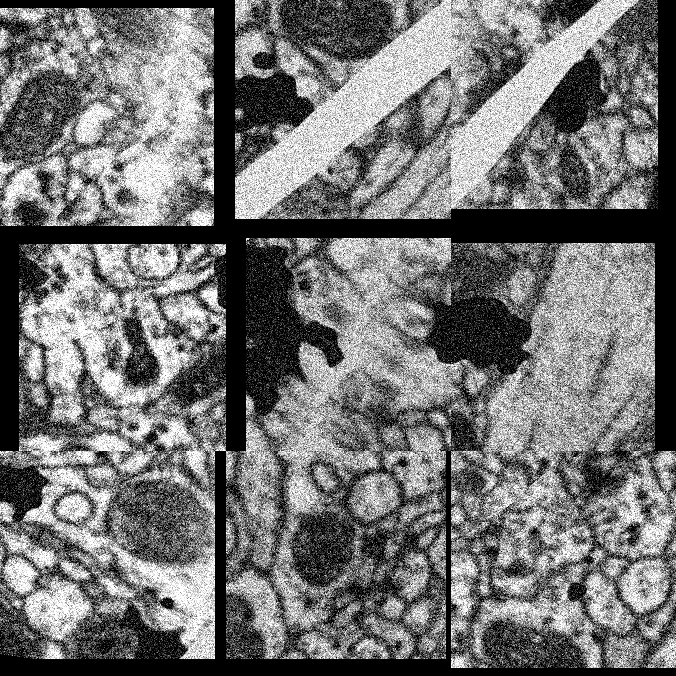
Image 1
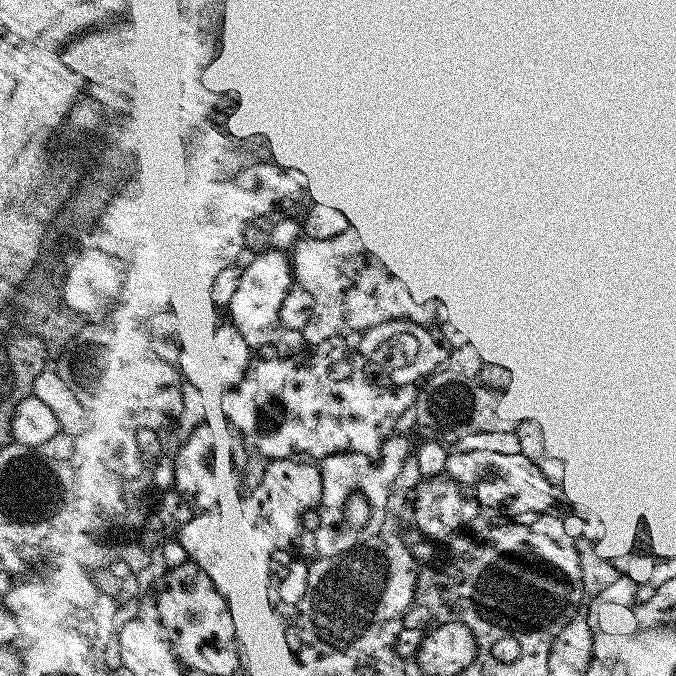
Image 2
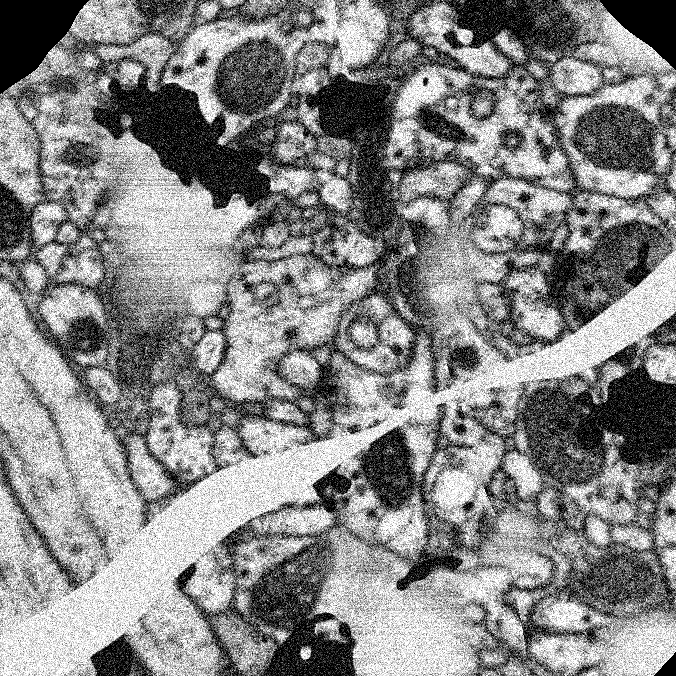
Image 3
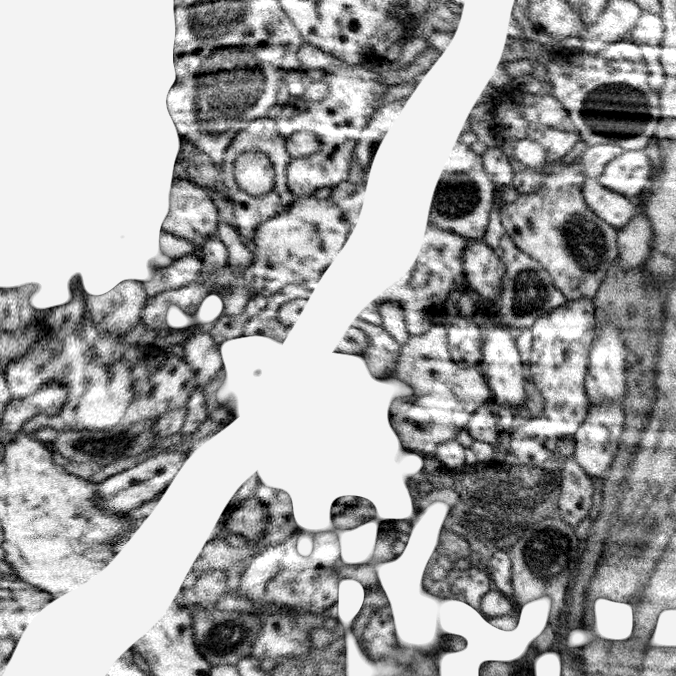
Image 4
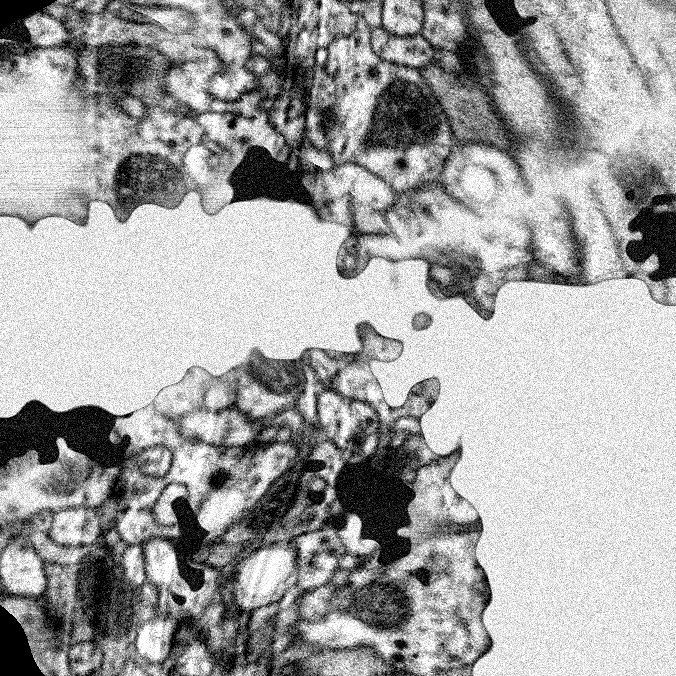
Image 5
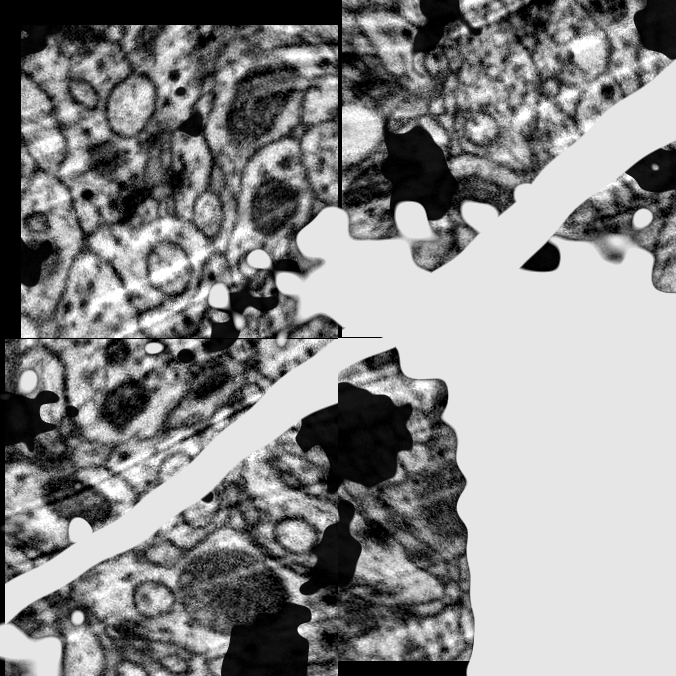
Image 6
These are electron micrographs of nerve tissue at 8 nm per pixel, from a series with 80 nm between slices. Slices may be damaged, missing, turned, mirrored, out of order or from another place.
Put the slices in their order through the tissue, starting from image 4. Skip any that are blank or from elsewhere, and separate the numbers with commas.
4, 2, 5, 3, 1, 6

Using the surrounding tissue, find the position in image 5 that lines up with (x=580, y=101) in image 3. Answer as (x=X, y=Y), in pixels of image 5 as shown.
(x=79, y=500)

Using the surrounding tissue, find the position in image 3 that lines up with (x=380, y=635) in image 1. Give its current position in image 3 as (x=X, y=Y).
(x=514, y=255)

